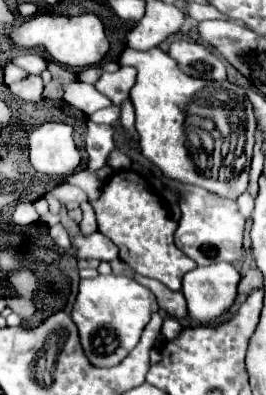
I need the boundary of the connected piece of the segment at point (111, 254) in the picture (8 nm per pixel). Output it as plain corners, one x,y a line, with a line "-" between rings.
96,231
89,236
81,233
76,235
67,253
76,259
112,261
118,257
118,247
108,237

